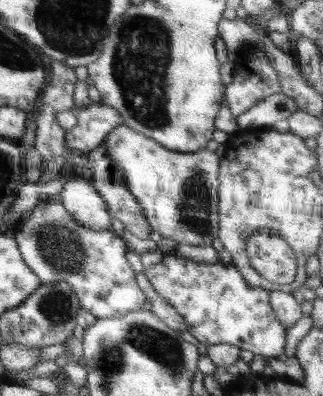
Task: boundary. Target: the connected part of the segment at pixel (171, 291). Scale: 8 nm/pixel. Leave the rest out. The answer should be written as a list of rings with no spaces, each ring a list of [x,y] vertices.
[[[169,251],[161,262],[145,268],[143,271],[153,285],[155,291],[175,307],[184,319],[187,331],[200,344],[207,347],[227,343],[254,355],[278,357],[284,353],[286,344],[286,327],[279,323],[270,306],[270,291],[263,287],[249,285],[243,274],[233,265],[221,261],[202,263],[185,258],[176,252]]]

